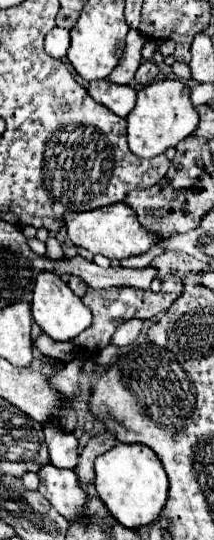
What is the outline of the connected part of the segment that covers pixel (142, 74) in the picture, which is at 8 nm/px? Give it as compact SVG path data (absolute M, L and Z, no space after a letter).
M143 61L143 63L139 65L137 73L135 73L135 83L143 87L143 85L147 85L149 81L153 83L153 81L157 79L157 75L159 75L159 67L157 67L153 61Z

